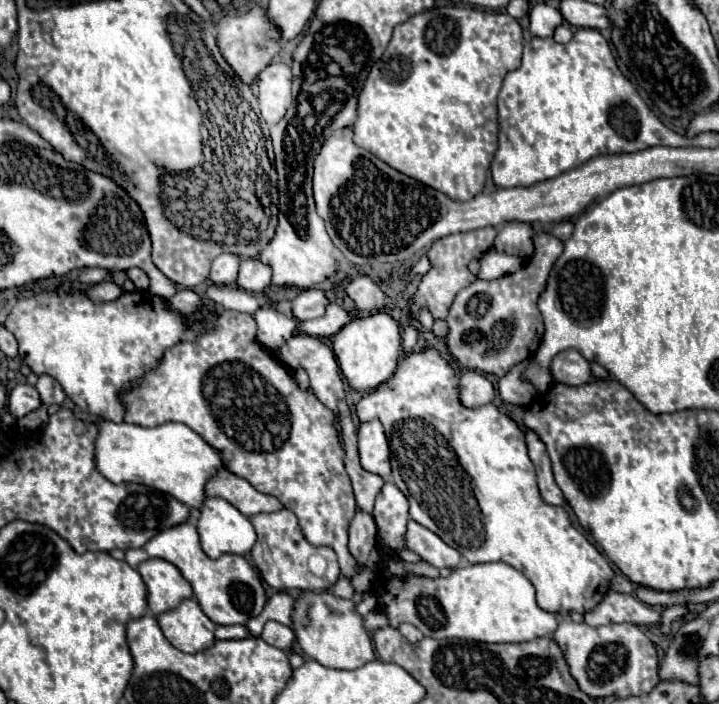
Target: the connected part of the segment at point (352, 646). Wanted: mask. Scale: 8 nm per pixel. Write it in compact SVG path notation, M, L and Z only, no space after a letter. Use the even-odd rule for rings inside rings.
M303 592L293 610L293 632L301 650L327 668L355 670L367 662L375 660L375 650L369 632L363 628L363 618L355 612L355 602L361 594L355 594L353 600L341 600L331 592Z

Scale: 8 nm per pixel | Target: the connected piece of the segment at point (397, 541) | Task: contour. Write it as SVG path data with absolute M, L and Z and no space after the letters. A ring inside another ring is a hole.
M393 482L383 484L375 500L373 518L387 548L403 548L403 534L409 520L409 502Z

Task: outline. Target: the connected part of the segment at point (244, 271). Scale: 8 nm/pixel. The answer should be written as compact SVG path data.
M245 258L239 266L237 286L247 292L263 292L271 284L271 268L257 258Z

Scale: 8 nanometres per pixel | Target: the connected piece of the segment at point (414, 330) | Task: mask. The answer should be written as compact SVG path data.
M409 325L402 334L402 346L404 353L411 353L417 344L421 331L414 325Z

